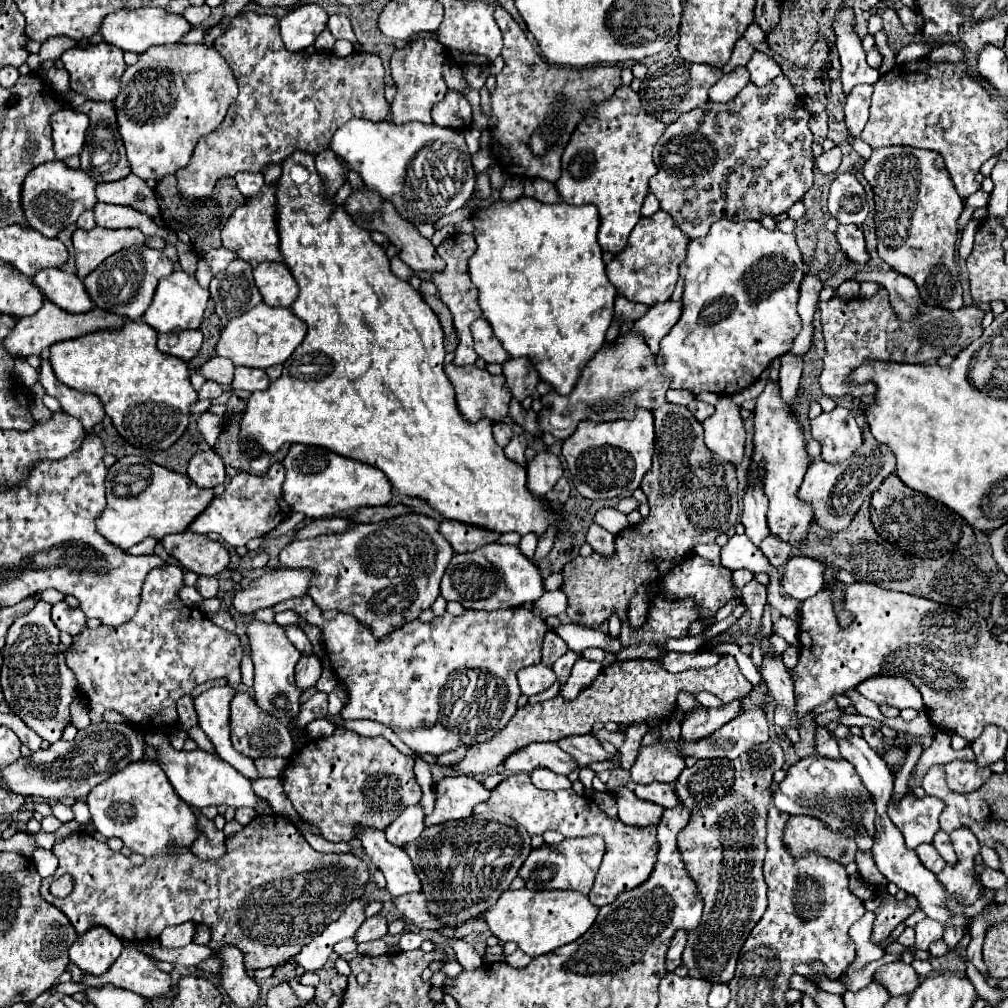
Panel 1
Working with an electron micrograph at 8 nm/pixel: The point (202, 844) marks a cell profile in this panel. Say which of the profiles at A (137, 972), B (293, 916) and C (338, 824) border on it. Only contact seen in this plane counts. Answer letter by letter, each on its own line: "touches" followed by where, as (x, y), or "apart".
A: apart
B: touches (210, 859)
C: apart

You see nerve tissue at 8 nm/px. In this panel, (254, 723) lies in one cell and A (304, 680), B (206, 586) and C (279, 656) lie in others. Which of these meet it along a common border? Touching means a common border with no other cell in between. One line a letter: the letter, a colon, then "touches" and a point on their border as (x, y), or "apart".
A: apart
B: apart
C: touches (267, 711)

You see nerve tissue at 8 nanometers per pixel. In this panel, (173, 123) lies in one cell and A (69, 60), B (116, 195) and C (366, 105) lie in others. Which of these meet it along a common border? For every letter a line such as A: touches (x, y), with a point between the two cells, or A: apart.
A: touches (120, 83)
B: touches (138, 176)
C: touches (227, 108)

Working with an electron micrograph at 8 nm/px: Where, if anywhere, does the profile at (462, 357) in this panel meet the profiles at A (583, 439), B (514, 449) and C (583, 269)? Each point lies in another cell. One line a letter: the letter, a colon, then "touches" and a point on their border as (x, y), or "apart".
A: apart
B: apart
C: touches (471, 278)

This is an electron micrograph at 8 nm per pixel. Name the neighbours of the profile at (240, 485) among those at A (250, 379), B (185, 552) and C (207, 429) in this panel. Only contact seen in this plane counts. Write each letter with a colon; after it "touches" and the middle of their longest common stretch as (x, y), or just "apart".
A: apart
B: touches (196, 532)
C: apart

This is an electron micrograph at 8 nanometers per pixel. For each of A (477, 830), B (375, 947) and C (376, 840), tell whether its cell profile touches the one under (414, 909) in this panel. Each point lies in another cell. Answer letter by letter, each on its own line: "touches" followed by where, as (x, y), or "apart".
A: touches (430, 911)
B: apart
C: touches (408, 893)

